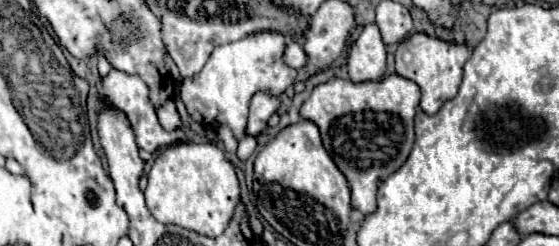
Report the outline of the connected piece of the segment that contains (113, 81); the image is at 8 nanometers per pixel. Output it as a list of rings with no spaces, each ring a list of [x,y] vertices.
[[[111,70],[107,78],[103,78],[101,82],[101,94],[105,94],[105,102],[107,106],[111,106],[113,110],[119,110],[127,116],[133,132],[135,132],[135,138],[137,138],[137,146],[147,150],[147,152],[155,152],[159,146],[165,146],[165,144],[175,144],[175,142],[181,142],[185,138],[183,130],[173,130],[173,132],[167,132],[159,120],[157,120],[157,114],[149,102],[149,90],[147,90],[147,84],[139,78],[139,76],[129,76],[129,74],[123,74],[119,70]]]

